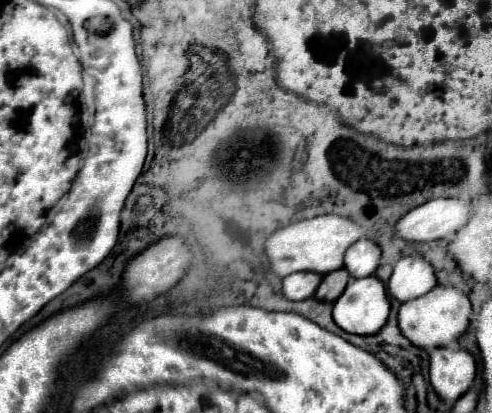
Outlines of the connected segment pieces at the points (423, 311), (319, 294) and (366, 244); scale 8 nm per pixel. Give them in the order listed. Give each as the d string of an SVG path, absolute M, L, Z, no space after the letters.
M437 285L429 293L401 305L401 309L399 309L399 329L415 347L429 351L429 349L435 349L435 347L445 347L445 345L457 343L459 337L469 327L469 317L471 317L469 299L455 287Z
M337 269L333 273L325 273L321 279L321 285L315 291L315 299L319 301L335 301L345 291L349 281L349 275L345 269Z
M361 239L345 251L345 269L353 279L369 277L379 267L379 257L381 249L373 241Z

